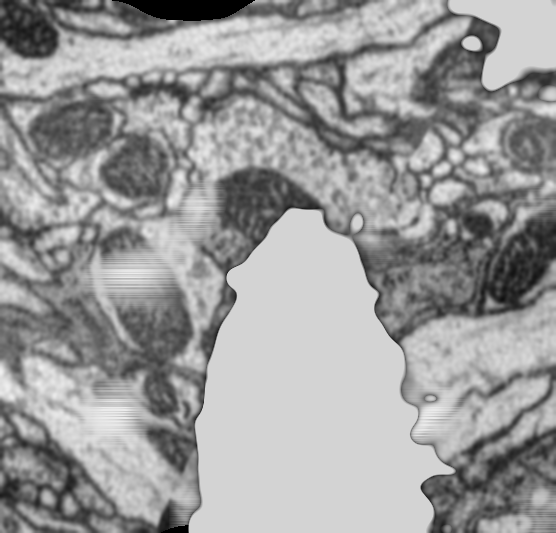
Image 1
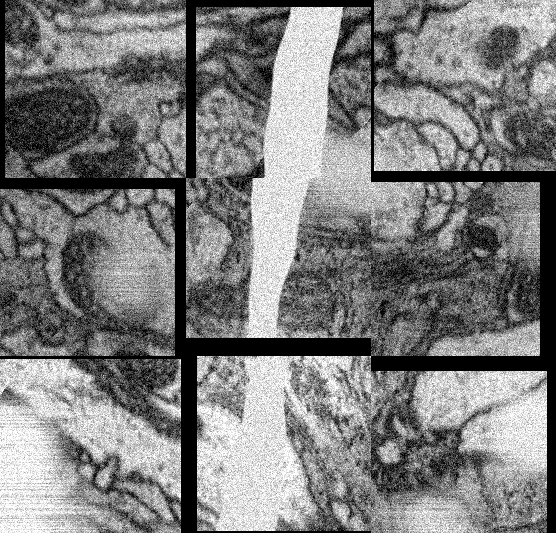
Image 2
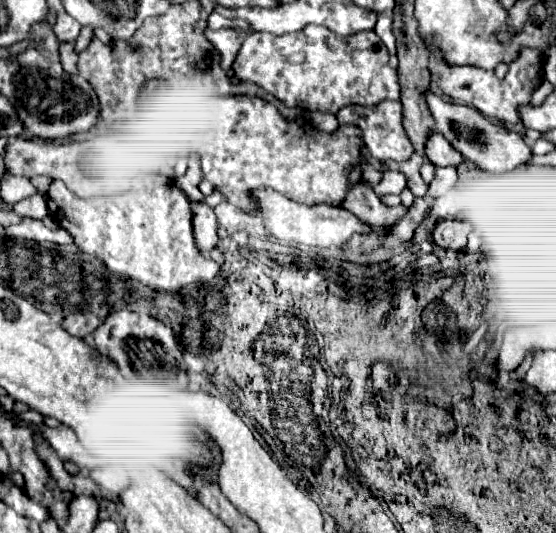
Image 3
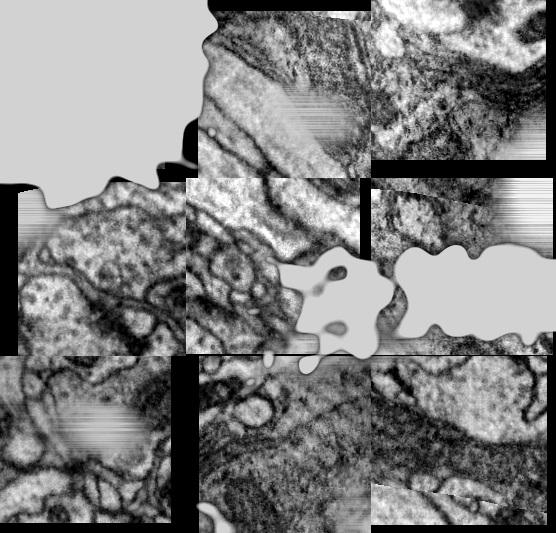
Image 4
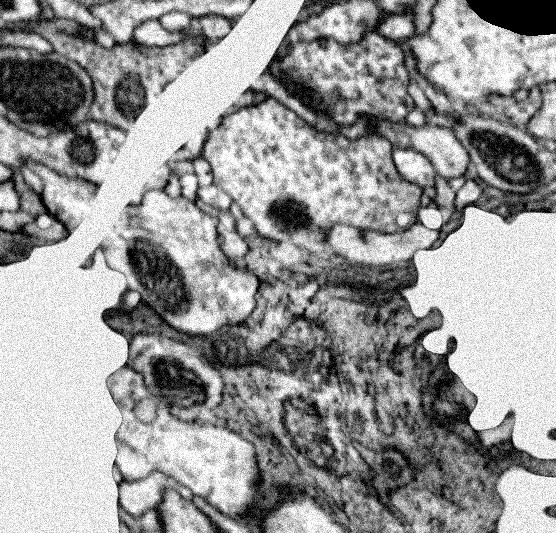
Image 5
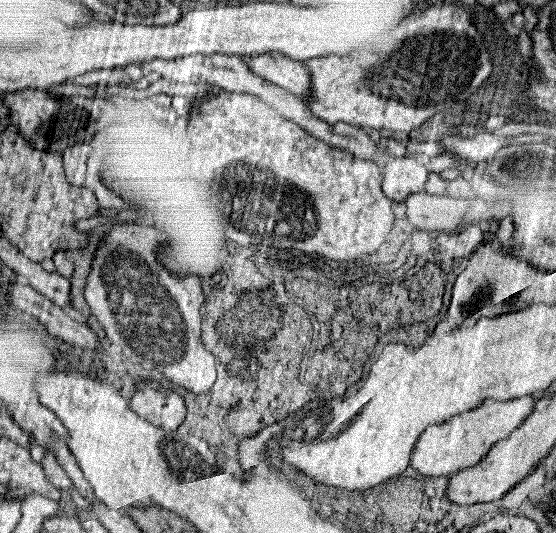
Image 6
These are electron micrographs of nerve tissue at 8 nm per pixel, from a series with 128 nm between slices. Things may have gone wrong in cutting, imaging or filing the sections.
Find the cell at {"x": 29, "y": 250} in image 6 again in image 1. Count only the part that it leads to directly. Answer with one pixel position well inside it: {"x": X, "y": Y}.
{"x": 29, "y": 212}

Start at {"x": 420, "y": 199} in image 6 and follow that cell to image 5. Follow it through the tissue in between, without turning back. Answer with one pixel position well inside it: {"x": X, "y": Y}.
{"x": 366, "y": 247}

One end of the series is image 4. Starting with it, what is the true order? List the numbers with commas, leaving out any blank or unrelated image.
4, 3, 5, 2, 1, 6

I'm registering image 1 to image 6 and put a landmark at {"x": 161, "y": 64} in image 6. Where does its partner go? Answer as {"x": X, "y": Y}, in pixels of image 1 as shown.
{"x": 172, "y": 68}

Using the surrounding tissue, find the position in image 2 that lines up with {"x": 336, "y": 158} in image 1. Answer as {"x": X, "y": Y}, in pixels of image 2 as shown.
{"x": 380, "y": 132}

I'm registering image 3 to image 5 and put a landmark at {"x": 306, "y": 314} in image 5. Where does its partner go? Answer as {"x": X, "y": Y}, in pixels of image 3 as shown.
{"x": 287, "y": 300}

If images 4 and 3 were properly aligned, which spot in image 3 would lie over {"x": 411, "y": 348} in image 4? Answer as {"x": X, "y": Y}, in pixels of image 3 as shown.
{"x": 394, "y": 522}

